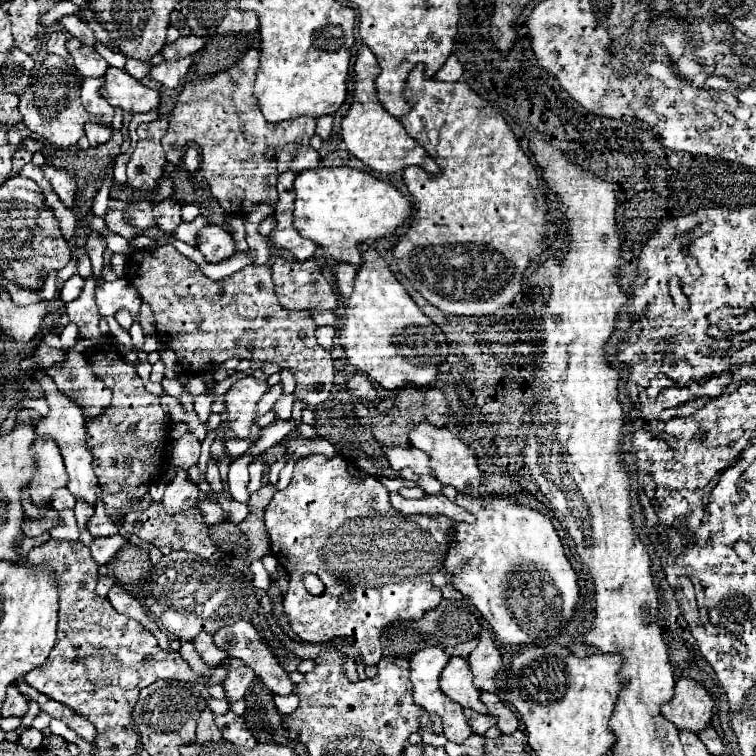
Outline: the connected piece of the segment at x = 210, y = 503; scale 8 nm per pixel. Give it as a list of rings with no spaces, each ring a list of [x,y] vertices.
[[[201,500],[197,506],[205,514],[205,518],[207,518],[205,522],[207,524],[215,524],[215,522],[229,520],[229,512],[225,512],[217,500]]]

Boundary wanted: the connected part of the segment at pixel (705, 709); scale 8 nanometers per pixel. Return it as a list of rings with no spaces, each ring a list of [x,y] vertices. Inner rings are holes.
[[[681,678],[675,684],[673,698],[663,706],[663,716],[679,730],[699,734],[705,726],[709,726],[713,718],[713,706],[715,702],[711,694],[699,682]]]

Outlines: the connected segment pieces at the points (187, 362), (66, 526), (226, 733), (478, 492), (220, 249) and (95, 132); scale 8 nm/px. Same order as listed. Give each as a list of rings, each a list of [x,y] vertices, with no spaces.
[[[165,244],[157,250],[139,252],[137,258],[131,262],[131,270],[133,270],[131,282],[137,288],[139,298],[147,302],[155,314],[157,332],[159,332],[161,342],[177,354],[179,364],[185,368],[185,372],[203,374],[229,358],[277,362],[281,368],[289,368],[295,374],[297,398],[301,398],[305,404],[313,406],[329,398],[329,392],[333,388],[333,376],[335,376],[333,358],[317,344],[317,338],[315,338],[317,324],[311,312],[309,310],[285,310],[277,302],[269,266],[249,264],[241,272],[235,272],[233,276],[215,282],[207,278],[195,262],[179,254],[171,244]]]
[[[73,510],[59,512],[59,518],[61,518],[61,524],[55,526],[49,534],[57,540],[73,540],[73,542],[79,540],[79,526],[77,526]]]
[[[227,712],[223,716],[215,716],[215,724],[219,726],[219,730],[227,742],[233,742],[233,744],[243,746],[243,748],[255,748],[257,746],[257,740],[253,738],[251,730],[245,726],[241,716]]]
[[[421,422],[411,434],[409,434],[409,442],[411,446],[427,452],[431,456],[431,468],[437,474],[437,478],[443,484],[449,484],[453,488],[457,488],[457,492],[461,494],[469,494],[473,498],[483,498],[485,490],[483,490],[483,476],[479,470],[479,462],[477,456],[473,454],[473,450],[469,448],[469,444],[465,444],[463,440],[459,440],[453,432],[449,432],[447,428],[437,428],[429,422]]]
[[[205,226],[197,234],[197,248],[207,262],[217,264],[221,260],[231,258],[235,254],[237,244],[231,234],[221,226]]]
[[[87,122],[85,124],[85,136],[89,136],[89,144],[95,148],[105,144],[111,138],[111,134],[113,134],[111,126],[105,126],[99,122]]]

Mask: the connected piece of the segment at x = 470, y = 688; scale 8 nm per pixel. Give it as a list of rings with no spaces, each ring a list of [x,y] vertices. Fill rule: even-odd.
[[[453,656],[449,658],[445,670],[441,672],[441,690],[455,702],[459,702],[463,708],[473,708],[479,714],[487,714],[481,692],[473,684],[473,672],[469,670],[467,658]]]

